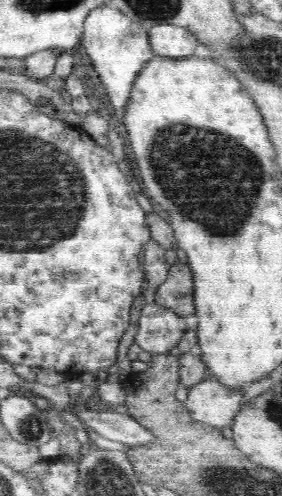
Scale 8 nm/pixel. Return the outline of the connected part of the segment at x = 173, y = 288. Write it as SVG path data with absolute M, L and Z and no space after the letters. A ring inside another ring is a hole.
M178 261L169 267L167 279L156 289L154 302L172 309L181 317L194 315L194 293L191 268Z

